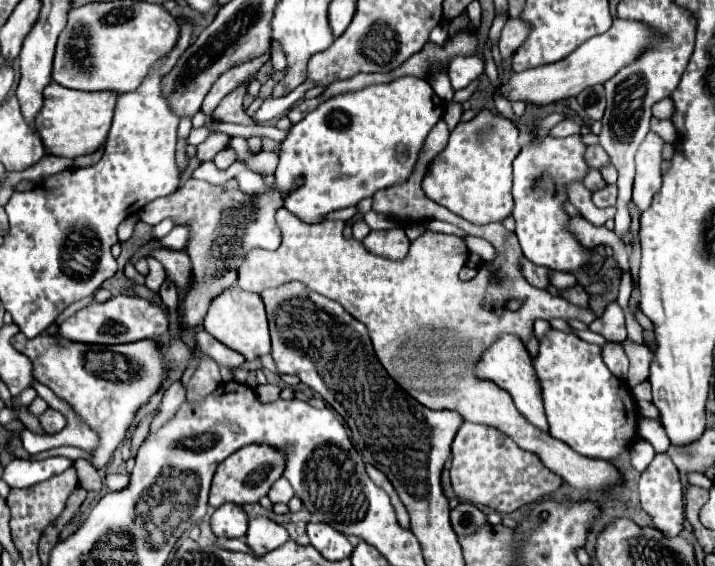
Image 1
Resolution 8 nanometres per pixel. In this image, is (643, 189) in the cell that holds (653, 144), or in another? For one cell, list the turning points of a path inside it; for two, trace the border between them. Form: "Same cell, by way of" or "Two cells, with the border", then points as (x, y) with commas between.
Same cell, by way of (648, 167)

